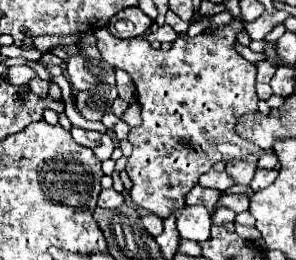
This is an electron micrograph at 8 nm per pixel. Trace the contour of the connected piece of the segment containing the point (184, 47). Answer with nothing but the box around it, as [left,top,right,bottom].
[95,19,277,219]

